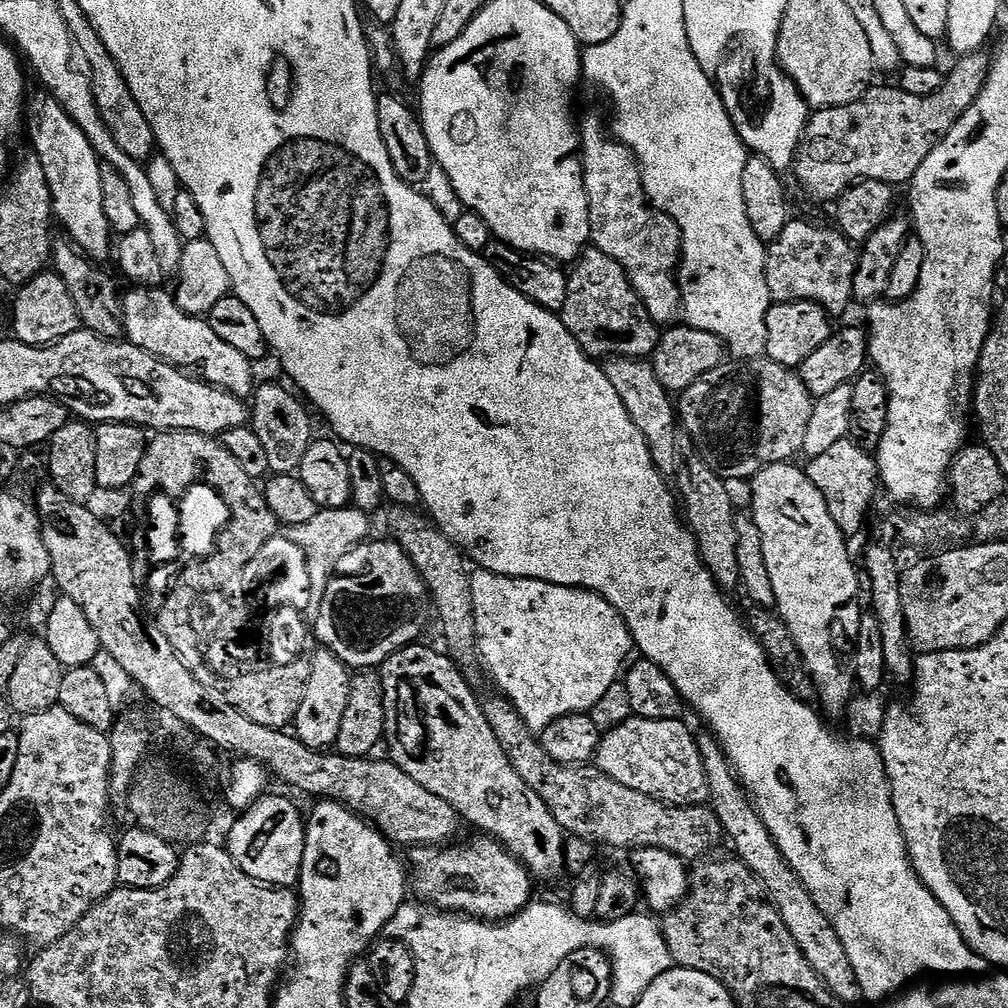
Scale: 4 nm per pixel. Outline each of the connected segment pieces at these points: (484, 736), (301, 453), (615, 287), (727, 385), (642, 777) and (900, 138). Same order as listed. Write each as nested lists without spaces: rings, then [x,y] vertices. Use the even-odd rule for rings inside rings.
[[[417,642],[397,648],[392,656],[380,665],[378,671],[386,706],[384,740],[386,748],[388,744],[387,755],[392,763],[410,774],[410,778],[414,778],[418,786],[426,786],[430,794],[438,794],[438,798],[450,802],[450,806],[454,806],[465,825],[473,824],[477,833],[500,841],[513,856],[518,857],[528,867],[533,881],[558,879],[566,872],[566,833],[554,820],[554,815],[545,802],[523,782],[518,771],[510,764],[510,759],[502,750],[498,739],[494,738],[494,730],[490,730],[490,722],[486,722],[481,697],[478,698],[472,693],[467,678],[460,673],[463,671],[451,656],[440,652],[427,648],[424,642]]]
[[[264,384],[261,388],[259,385],[250,400],[250,426],[254,434],[258,434],[266,449],[266,458],[270,458],[270,469],[276,474],[295,473],[314,439],[305,401],[291,387],[288,388],[280,384]]]
[[[589,246],[580,259],[575,261],[573,268],[576,269],[571,269],[568,277],[568,297],[562,319],[566,330],[570,330],[570,334],[584,347],[584,351],[593,358],[625,356],[631,360],[642,360],[651,357],[659,344],[662,328],[650,318],[642,298],[638,298],[638,294],[632,289],[622,266],[618,266],[618,262],[610,258],[610,254],[602,254],[602,250]]]
[[[767,358],[723,362],[716,369],[702,374],[700,378],[679,393],[678,420],[683,431],[692,435],[699,459],[714,470],[726,482],[751,481],[757,472],[771,464],[787,464],[795,461],[804,451],[806,426],[810,426],[814,398],[802,382],[799,371],[782,366]]]
[[[631,715],[628,720],[622,721],[618,724],[616,728],[612,728],[605,731],[600,738],[600,744],[597,747],[594,757],[595,767],[599,768],[602,774],[609,775],[615,782],[620,782],[622,786],[628,786],[633,790],[638,790],[641,794],[646,794],[650,798],[655,800],[661,800],[663,804],[673,804],[681,808],[682,806],[694,806],[695,804],[704,806],[709,803],[710,797],[708,795],[708,783],[706,782],[706,770],[704,769],[704,763],[700,757],[700,746],[697,737],[694,735],[692,737],[692,732],[690,729],[684,725],[685,721],[683,719],[679,720],[647,720],[641,716]]]
[[[987,51],[972,52],[969,56],[959,57],[952,68],[944,77],[944,84],[938,91],[929,96],[906,94],[899,86],[892,88],[869,87],[864,95],[854,102],[822,108],[813,111],[808,118],[808,125],[804,137],[800,139],[800,149],[796,151],[794,172],[800,175],[800,184],[816,200],[829,200],[835,202],[840,195],[848,189],[848,185],[859,180],[877,180],[893,186],[907,185],[912,175],[926,162],[930,150],[938,146],[938,142],[949,132],[974,106],[978,94],[982,94],[988,85],[988,75],[992,65],[992,56]]]

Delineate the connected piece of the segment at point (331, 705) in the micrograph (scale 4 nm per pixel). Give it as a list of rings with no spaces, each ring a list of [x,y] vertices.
[[[321,647],[319,651],[308,660],[310,678],[306,681],[306,694],[302,698],[302,706],[298,706],[294,735],[306,746],[328,750],[335,745],[338,729],[342,727],[342,714],[346,714],[353,673],[329,648]]]

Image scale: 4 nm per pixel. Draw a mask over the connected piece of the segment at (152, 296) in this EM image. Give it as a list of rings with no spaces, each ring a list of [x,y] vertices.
[[[132,286],[123,293],[124,331],[127,343],[145,348],[167,364],[175,364],[184,370],[187,364],[201,364],[204,367],[203,379],[215,388],[224,388],[238,397],[248,398],[253,395],[253,361],[247,360],[234,346],[222,342],[218,334],[208,324],[207,319],[191,316],[176,305],[176,297],[171,291],[164,292],[163,287],[145,288]]]

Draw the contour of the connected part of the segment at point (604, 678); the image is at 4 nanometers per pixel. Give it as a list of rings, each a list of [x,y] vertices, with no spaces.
[[[483,570],[473,571],[471,578],[474,618],[476,619],[476,651],[479,659],[482,664],[484,660],[489,674],[492,675],[493,682],[500,687],[497,688],[499,695],[512,701],[512,705],[516,708],[516,713],[524,719],[524,724],[532,733],[542,733],[546,726],[550,726],[555,720],[563,716],[578,714],[579,712],[589,713],[602,700],[606,690],[609,690],[610,686],[614,686],[621,679],[622,673],[626,668],[624,659],[630,654],[633,655],[634,652],[632,634],[624,619],[618,614],[618,610],[614,606],[610,606],[610,602],[606,602],[606,598],[602,598],[596,592],[587,592],[585,588],[558,586],[541,580],[517,580],[515,576],[495,576],[493,572],[485,572]]]

